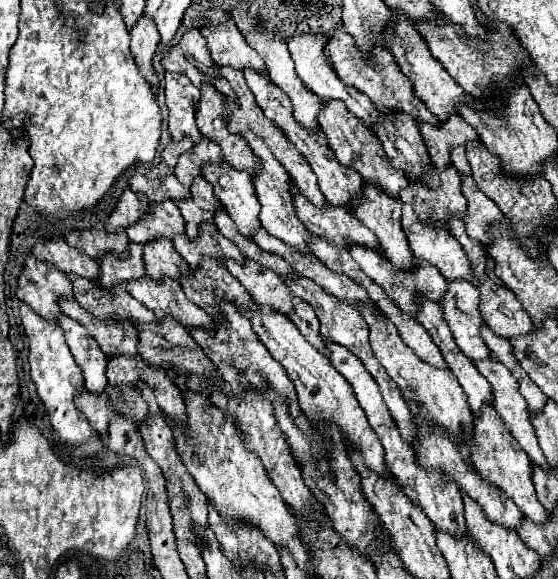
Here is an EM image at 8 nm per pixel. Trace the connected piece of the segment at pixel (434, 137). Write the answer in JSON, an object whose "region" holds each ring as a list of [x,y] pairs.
{"region":[[[451,116],[441,128],[429,124],[419,124],[427,152],[435,168],[447,168],[451,164],[451,150],[455,146],[465,146],[467,142],[479,142],[475,128],[471,128],[463,118]]]}

